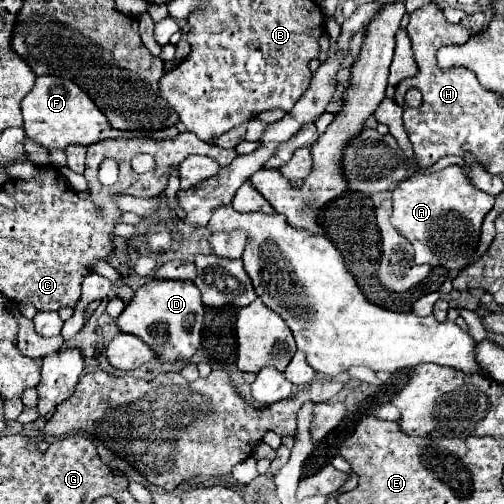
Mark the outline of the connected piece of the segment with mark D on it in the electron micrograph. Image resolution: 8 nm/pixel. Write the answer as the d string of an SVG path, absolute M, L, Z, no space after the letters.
M151 280L141 286L127 308L119 314L117 326L125 334L139 336L159 358L161 364L189 360L201 346L205 308L199 288L193 282Z

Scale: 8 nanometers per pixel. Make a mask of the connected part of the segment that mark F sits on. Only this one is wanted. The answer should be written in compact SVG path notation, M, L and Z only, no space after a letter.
M37 76L33 90L23 98L23 118L27 138L45 148L67 148L71 144L89 146L105 138L133 138L147 136L145 132L125 132L115 130L107 122L105 114L95 106L95 102L71 80L59 76Z

